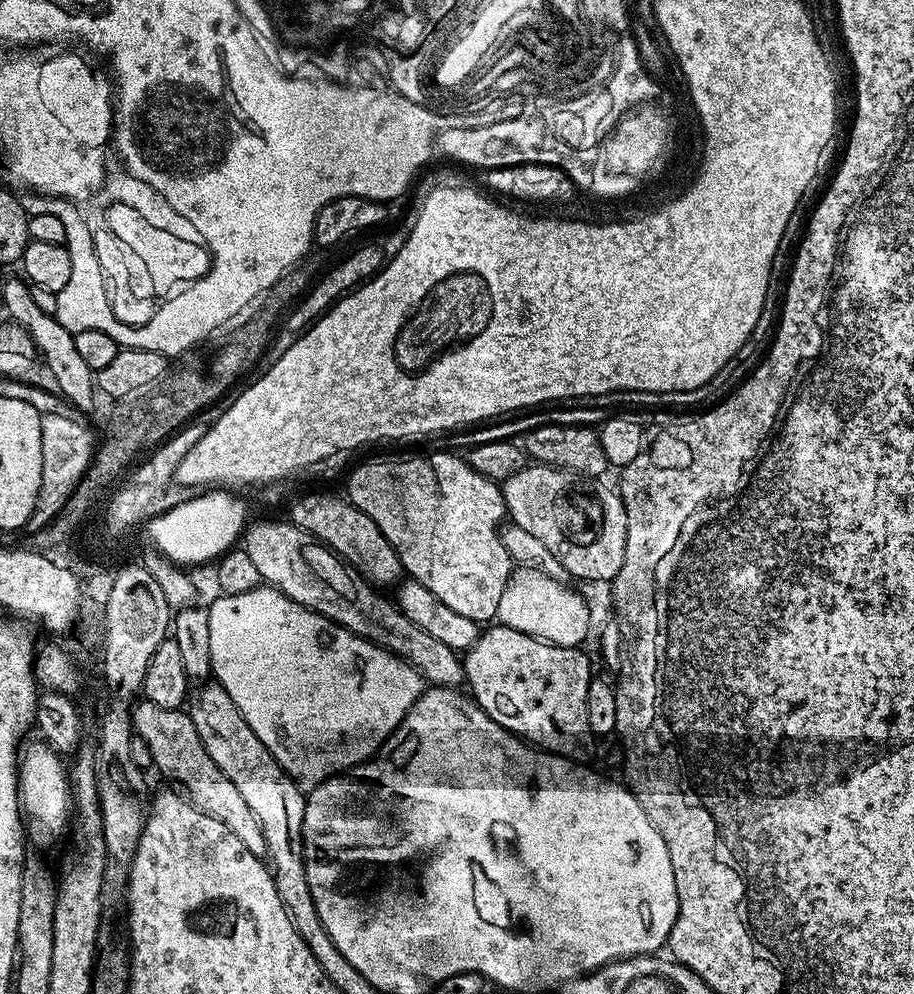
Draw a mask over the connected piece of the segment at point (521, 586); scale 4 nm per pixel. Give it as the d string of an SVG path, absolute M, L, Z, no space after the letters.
M517 567L508 577L506 590L502 590L502 602L498 602L496 620L508 628L518 630L527 636L544 640L547 644L557 644L563 648L579 648L585 642L588 631L592 628L592 612L588 604L576 592L571 592L568 584L560 584L546 574L538 574L538 570Z

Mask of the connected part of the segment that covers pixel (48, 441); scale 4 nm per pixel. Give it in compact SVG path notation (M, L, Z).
M50 413L41 415L42 482L36 499L36 510L32 513L33 525L43 526L52 523L53 518L64 509L78 482L92 464L93 455L98 447L97 437L92 437L91 430L86 425L79 424L74 416Z

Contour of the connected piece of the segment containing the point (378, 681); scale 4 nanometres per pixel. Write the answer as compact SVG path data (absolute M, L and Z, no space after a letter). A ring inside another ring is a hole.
M261 586L242 594L233 596L220 594L217 597L213 604L207 605L208 621L210 622L210 658L215 683L220 684L226 690L226 694L230 694L230 698L234 698L234 706L238 706L238 710L242 710L242 718L246 718L246 722L250 722L250 730L254 730L254 734L258 734L258 738L262 738L262 742L270 750L270 754L274 754L276 761L284 767L284 771L297 782L315 786L333 774L347 773L352 770L352 767L355 769L371 760L378 749L388 741L392 731L402 722L402 718L406 718L406 714L412 709L416 699L426 690L424 677L411 664L406 663L399 656L393 656L384 648L379 648L377 644L372 644L366 638L346 630L330 618L312 612L306 606L286 598L286 594L282 594L276 588Z

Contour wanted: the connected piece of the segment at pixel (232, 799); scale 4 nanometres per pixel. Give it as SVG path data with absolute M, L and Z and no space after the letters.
M141 699L131 709L131 714L135 735L150 746L155 771L177 780L183 795L191 800L192 805L210 818L218 818L222 826L227 826L242 841L242 846L264 850L266 837L262 834L262 826L258 826L258 818L254 818L250 805L235 788L234 782L230 782L230 778L218 770L214 758L206 754L206 746L202 746L202 738L198 738L198 730L194 730L194 722L187 711L154 706L154 702Z

